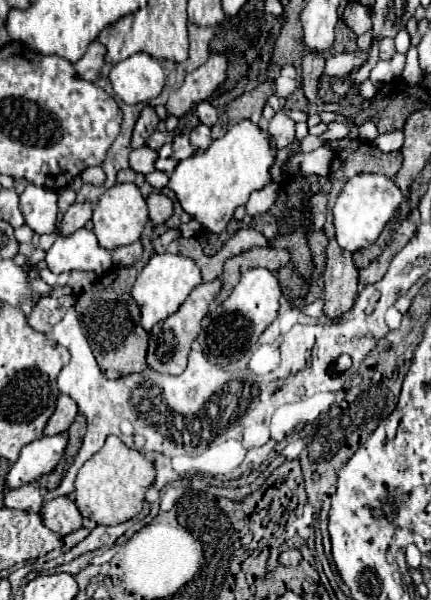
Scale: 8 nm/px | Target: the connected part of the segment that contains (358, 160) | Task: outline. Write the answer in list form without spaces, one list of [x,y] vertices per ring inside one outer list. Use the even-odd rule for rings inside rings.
[[[364,144],[358,152],[336,152],[334,162],[330,166],[330,180],[332,188],[330,198],[338,196],[342,186],[354,176],[354,174],[386,174],[388,178],[394,178],[402,164],[400,152],[382,152],[372,144]]]

